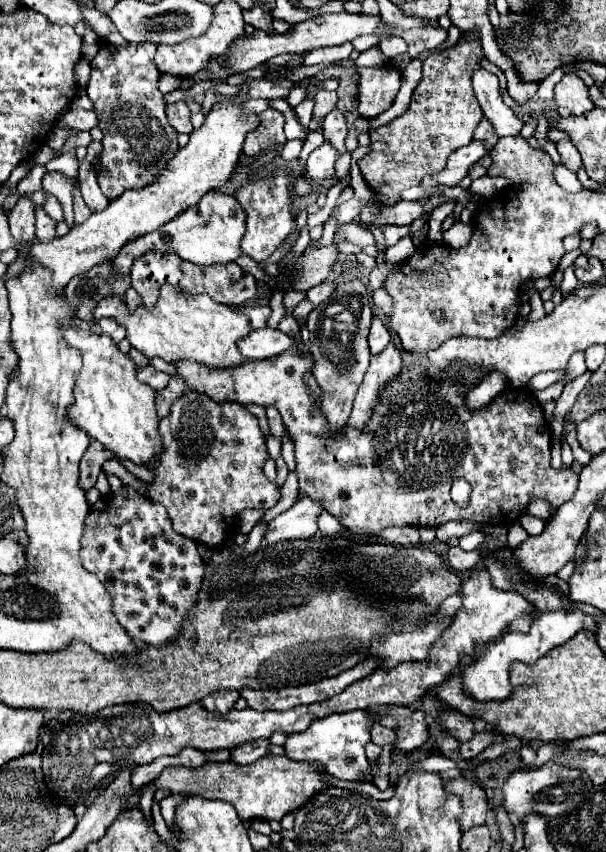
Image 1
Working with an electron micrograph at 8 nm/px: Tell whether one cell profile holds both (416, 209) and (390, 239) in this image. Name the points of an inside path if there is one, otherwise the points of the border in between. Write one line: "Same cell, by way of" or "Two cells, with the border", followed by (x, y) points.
Two cells, with the border (382, 227), (386, 226), (387, 224), (403, 225), (410, 227)

